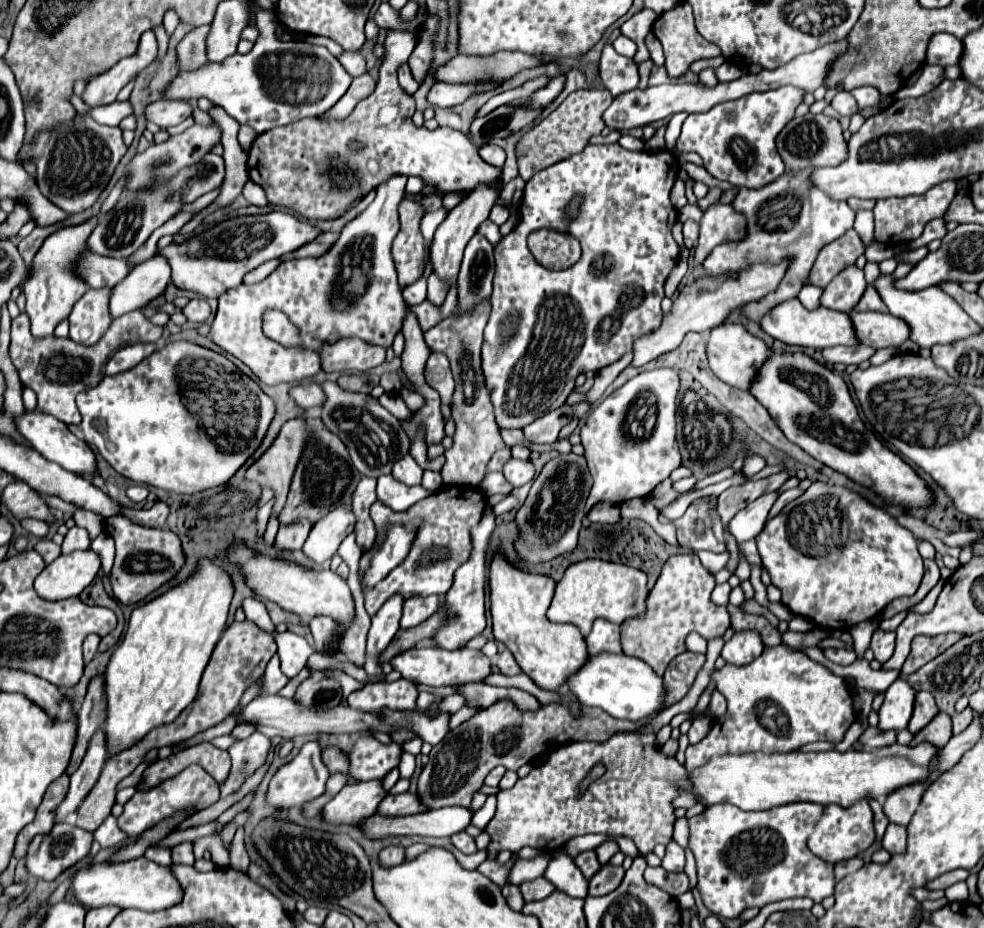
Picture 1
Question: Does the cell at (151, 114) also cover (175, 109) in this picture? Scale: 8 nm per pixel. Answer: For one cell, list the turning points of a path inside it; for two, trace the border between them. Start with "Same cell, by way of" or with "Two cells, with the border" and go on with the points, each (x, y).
Same cell, by way of (172, 112)

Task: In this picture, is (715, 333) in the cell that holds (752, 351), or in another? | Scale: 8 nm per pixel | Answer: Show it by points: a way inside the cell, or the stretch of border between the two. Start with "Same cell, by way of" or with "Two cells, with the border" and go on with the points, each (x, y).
Same cell, by way of (751, 352)

